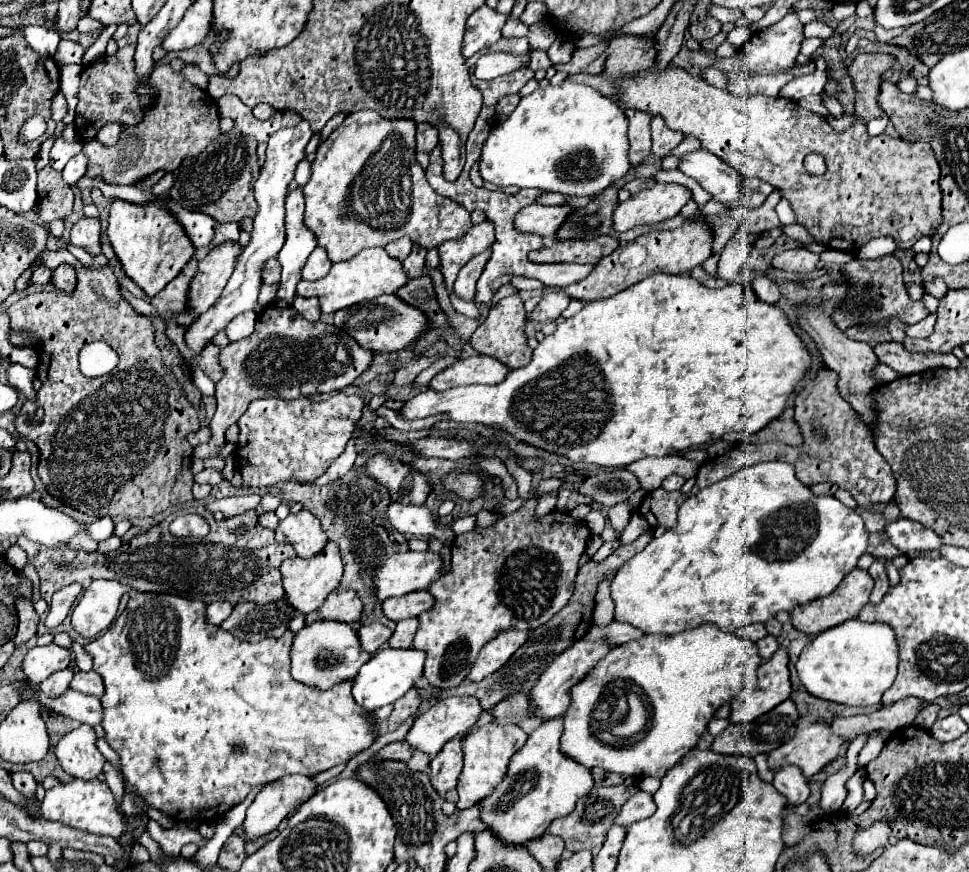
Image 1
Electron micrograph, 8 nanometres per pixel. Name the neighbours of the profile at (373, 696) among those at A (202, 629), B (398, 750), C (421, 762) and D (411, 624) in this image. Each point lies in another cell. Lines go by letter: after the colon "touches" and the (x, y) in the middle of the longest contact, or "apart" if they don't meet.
A: touches (355, 699)
B: apart
C: apart
D: touches (398, 648)

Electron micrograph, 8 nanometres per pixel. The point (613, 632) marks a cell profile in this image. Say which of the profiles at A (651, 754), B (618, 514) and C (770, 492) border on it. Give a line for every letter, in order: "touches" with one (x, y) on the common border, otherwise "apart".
A: touches (628, 640)
B: apart
C: touches (631, 624)

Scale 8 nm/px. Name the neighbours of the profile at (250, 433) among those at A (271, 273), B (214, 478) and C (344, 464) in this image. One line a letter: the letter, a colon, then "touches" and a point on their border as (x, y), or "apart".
A: apart
B: apart
C: touches (333, 460)

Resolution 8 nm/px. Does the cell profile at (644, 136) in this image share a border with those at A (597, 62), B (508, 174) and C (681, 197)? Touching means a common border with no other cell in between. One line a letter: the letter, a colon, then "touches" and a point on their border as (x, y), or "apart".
A: apart
B: touches (628, 138)
C: apart

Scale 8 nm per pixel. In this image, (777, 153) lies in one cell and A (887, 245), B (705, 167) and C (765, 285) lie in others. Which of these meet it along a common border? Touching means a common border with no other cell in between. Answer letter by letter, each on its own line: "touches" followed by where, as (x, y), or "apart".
A: touches (880, 236)
B: touches (724, 161)
C: apart

